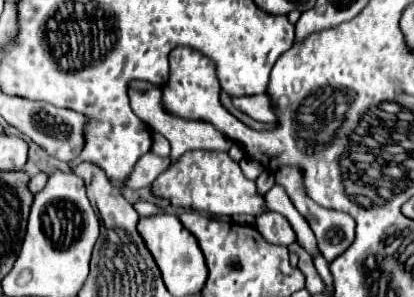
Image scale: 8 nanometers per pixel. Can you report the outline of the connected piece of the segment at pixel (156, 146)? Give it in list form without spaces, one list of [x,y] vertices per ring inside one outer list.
[[[158,131],[152,133],[152,149],[150,149],[154,155],[162,155],[162,157],[168,157],[170,155],[170,143],[164,135],[160,135]]]

